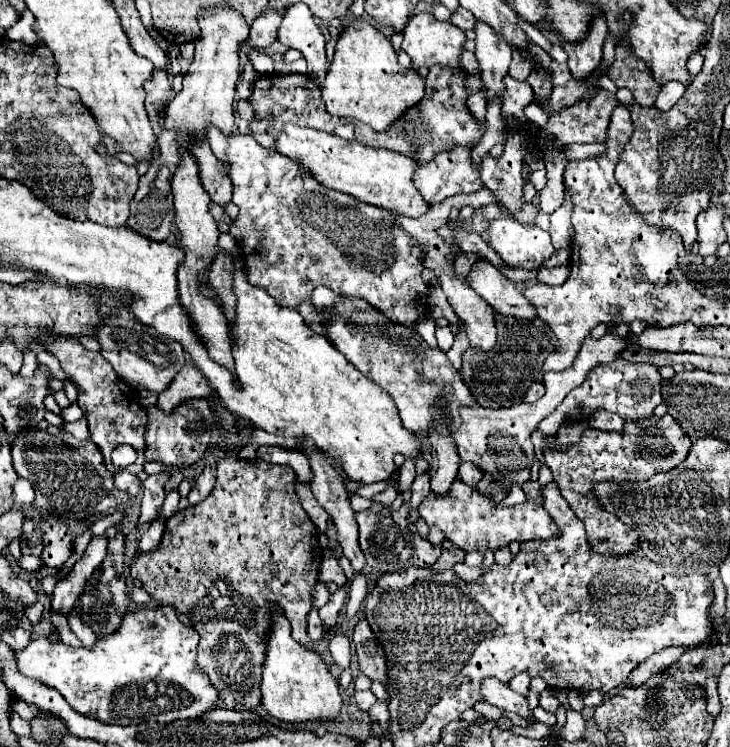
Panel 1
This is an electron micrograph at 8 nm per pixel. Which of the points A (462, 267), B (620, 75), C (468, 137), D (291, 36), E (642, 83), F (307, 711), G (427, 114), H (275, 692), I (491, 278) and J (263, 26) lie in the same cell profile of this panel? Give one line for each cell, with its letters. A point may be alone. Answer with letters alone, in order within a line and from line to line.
A
B E
C G
D
F H
I
J

